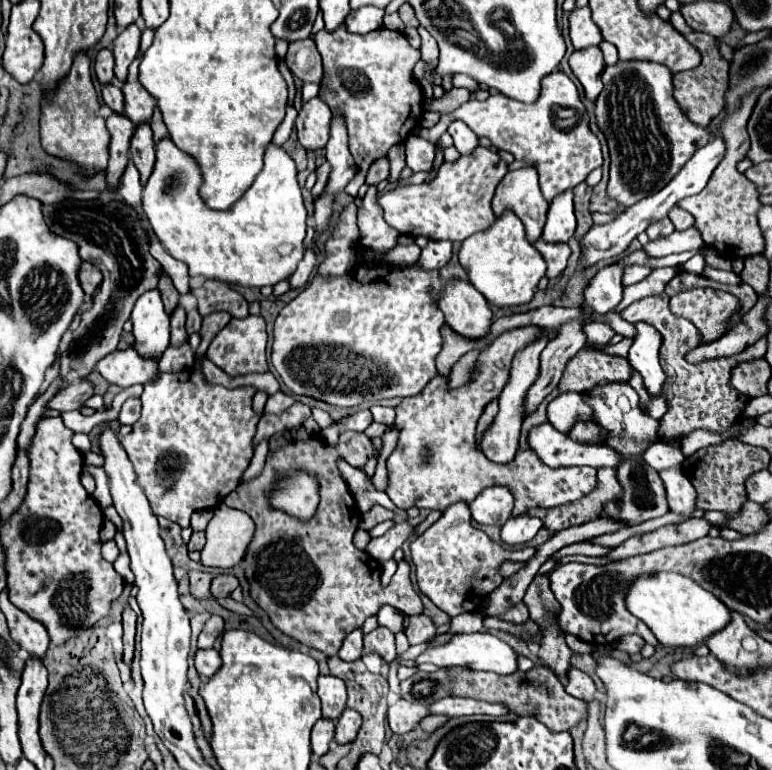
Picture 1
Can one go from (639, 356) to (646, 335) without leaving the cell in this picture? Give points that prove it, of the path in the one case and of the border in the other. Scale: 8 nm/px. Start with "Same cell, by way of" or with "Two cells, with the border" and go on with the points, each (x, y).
Same cell, by way of (645, 347)

